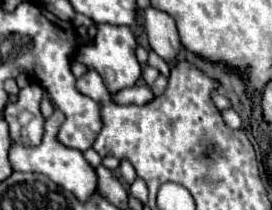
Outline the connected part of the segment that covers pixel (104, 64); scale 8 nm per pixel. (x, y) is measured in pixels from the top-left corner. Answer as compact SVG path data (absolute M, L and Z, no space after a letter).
M93 22L97 26L97 36L95 36L95 42L93 46L81 46L77 50L77 60L83 62L85 66L97 70L101 76L103 76L103 82L105 86L109 88L109 92L117 92L121 88L127 88L127 86L135 86L135 82L139 80L141 76L141 66L137 62L137 56L135 56L135 48L137 48L137 40L135 40L135 34L133 34L133 28L131 26L111 26L111 24L99 24L99 22Z

